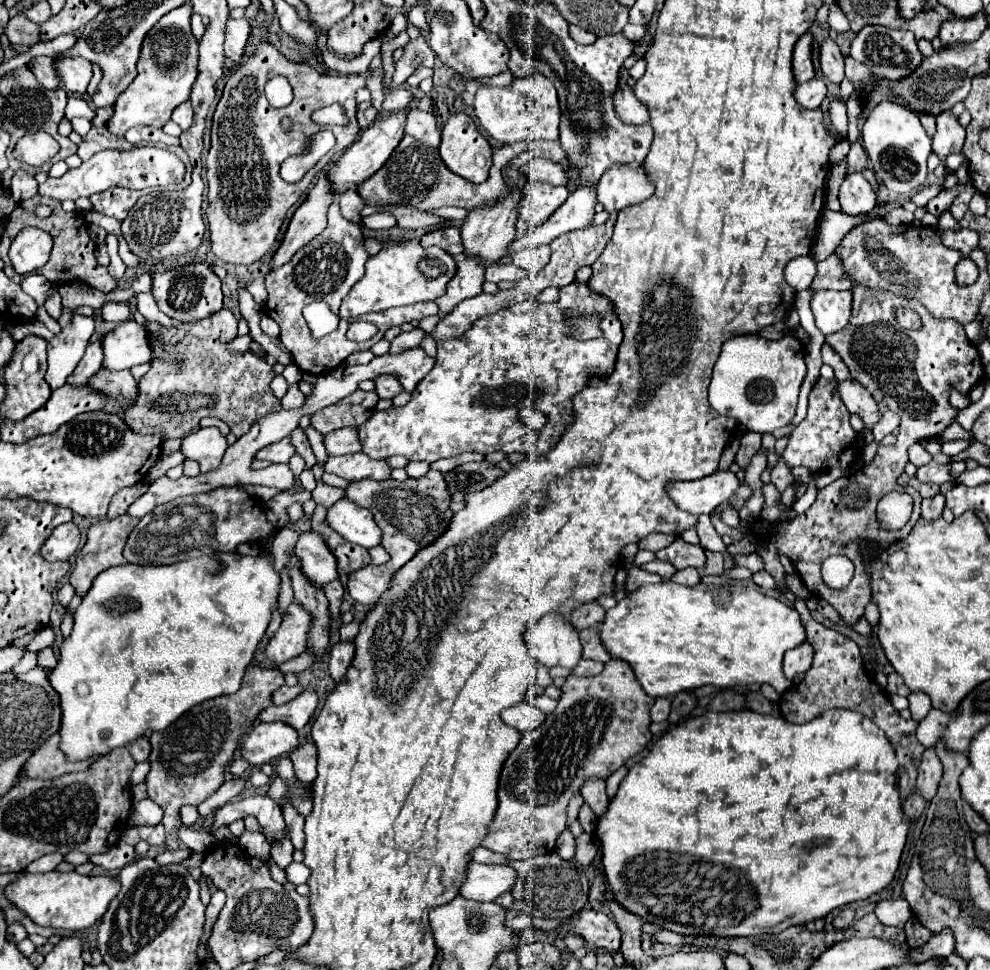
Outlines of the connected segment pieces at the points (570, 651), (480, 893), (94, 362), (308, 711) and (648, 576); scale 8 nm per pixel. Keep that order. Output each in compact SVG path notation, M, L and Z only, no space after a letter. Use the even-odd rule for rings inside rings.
M544 615L524 633L528 647L534 647L534 659L546 667L566 667L570 673L582 659L578 631L560 615Z
M470 863L460 895L474 901L494 901L496 897L512 891L512 883L516 883L516 871L512 871L510 865Z
M100 339L88 343L84 357L80 359L78 367L74 369L74 373L68 377L70 385L84 385L88 383L88 379L100 369L102 365L102 347L100 347Z
M304 691L290 703L284 703L280 707L270 705L268 709L260 713L260 719L262 721L282 721L282 723L292 725L294 729L302 729L310 721L312 713L316 711L316 705L318 705L318 695L314 691Z
M632 565L632 567L628 569L626 589L628 589L628 591L636 591L636 587L640 587L640 585L646 585L646 583L660 583L660 581L662 581L660 575L652 575L652 573L644 571L642 567Z

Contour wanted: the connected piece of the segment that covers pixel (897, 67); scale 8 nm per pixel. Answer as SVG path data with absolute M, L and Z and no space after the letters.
M868 25L862 27L854 41L852 41L852 49L850 55L864 63L874 75L878 77L886 77L886 79L902 79L908 73L912 73L920 61L922 61L922 53L916 47L916 37L912 35L912 31L902 31L902 29L890 29L890 27L876 27L876 25Z

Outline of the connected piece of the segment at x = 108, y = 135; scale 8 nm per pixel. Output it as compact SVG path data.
M106 125L98 128L92 127L82 137L82 143L78 145L78 157L82 161L90 159L91 156L102 150L115 149L127 151L133 148L133 145L128 143L125 138L114 137L114 134L106 129Z

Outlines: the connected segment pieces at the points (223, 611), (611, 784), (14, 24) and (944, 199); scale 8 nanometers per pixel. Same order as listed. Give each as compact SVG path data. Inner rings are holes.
M216 553L214 557L202 555L196 559L180 561L174 565L162 565L162 567L140 567L140 565L120 565L106 569L98 575L90 591L82 597L82 603L74 617L74 631L68 639L64 639L60 647L58 665L50 673L50 683L60 695L62 703L62 727L60 727L60 749L66 753L68 761L82 761L88 755L108 755L116 747L124 747L126 743L134 741L140 735L150 735L152 731L162 731L170 723L174 723L182 713L192 709L194 705L200 705L202 701L230 695L240 689L240 681L244 677L244 669L250 665L254 651L264 637L264 631L272 619L272 609L278 603L280 593L280 573L274 569L272 559L264 555L238 555L234 553Z
M620 767L612 777L608 777L608 779L606 779L606 793L608 793L608 797L610 797L610 799L616 795L618 787L620 787L618 783L626 777L626 773L628 773L628 769L626 769L626 767Z
M24 13L14 15L8 21L4 33L14 45L36 45L38 43L38 25L32 23Z
M971 181L968 184L962 186L954 186L949 190L942 190L936 197L931 199L926 205L927 211L939 217L940 214L948 210L951 204L953 203L956 196L958 196L962 191L964 191L967 187L973 187Z

